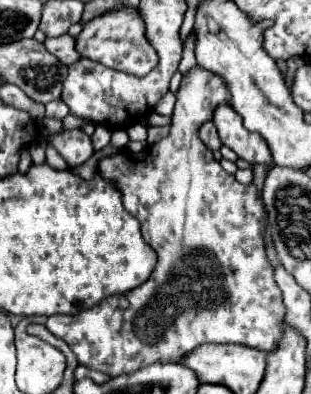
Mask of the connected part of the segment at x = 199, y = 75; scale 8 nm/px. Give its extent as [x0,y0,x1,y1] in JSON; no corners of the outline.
[28,67,286,377]

